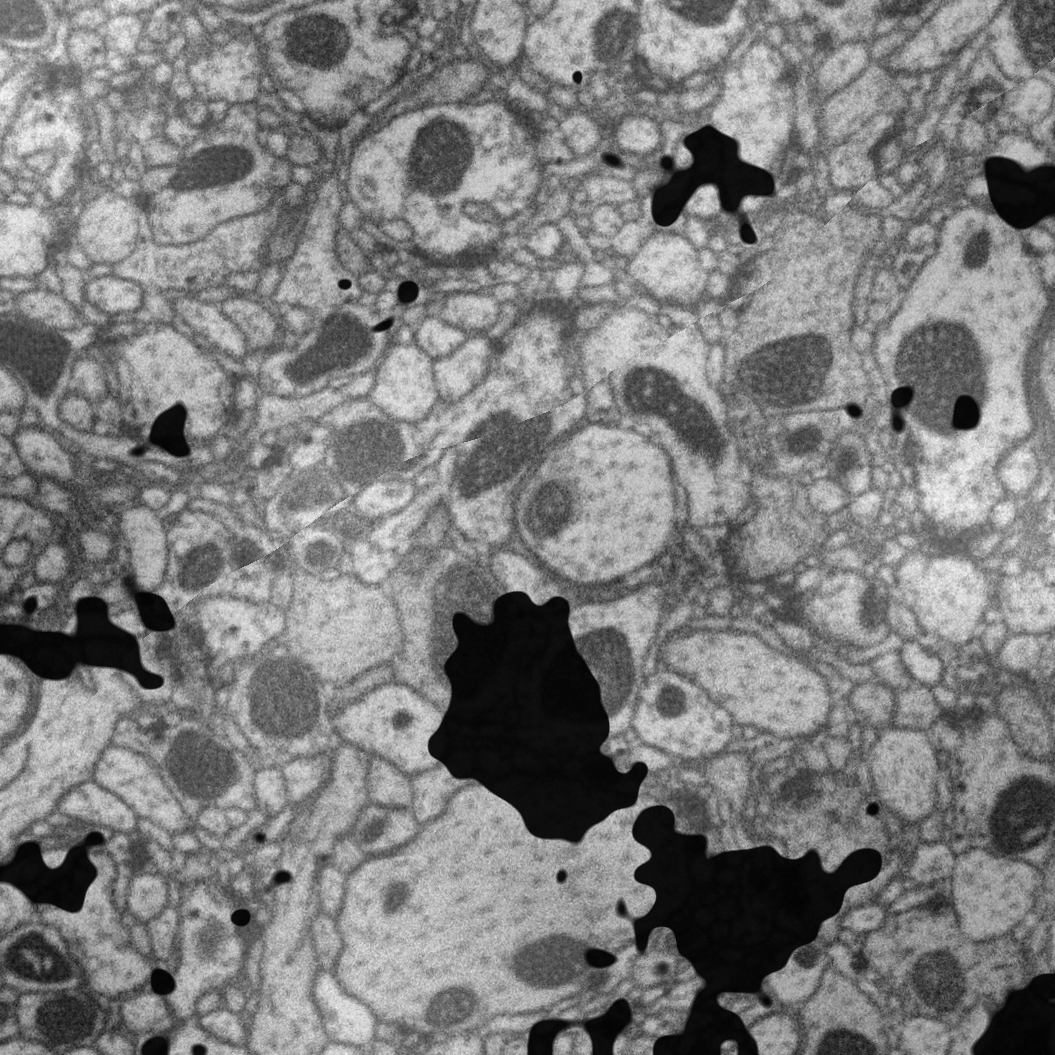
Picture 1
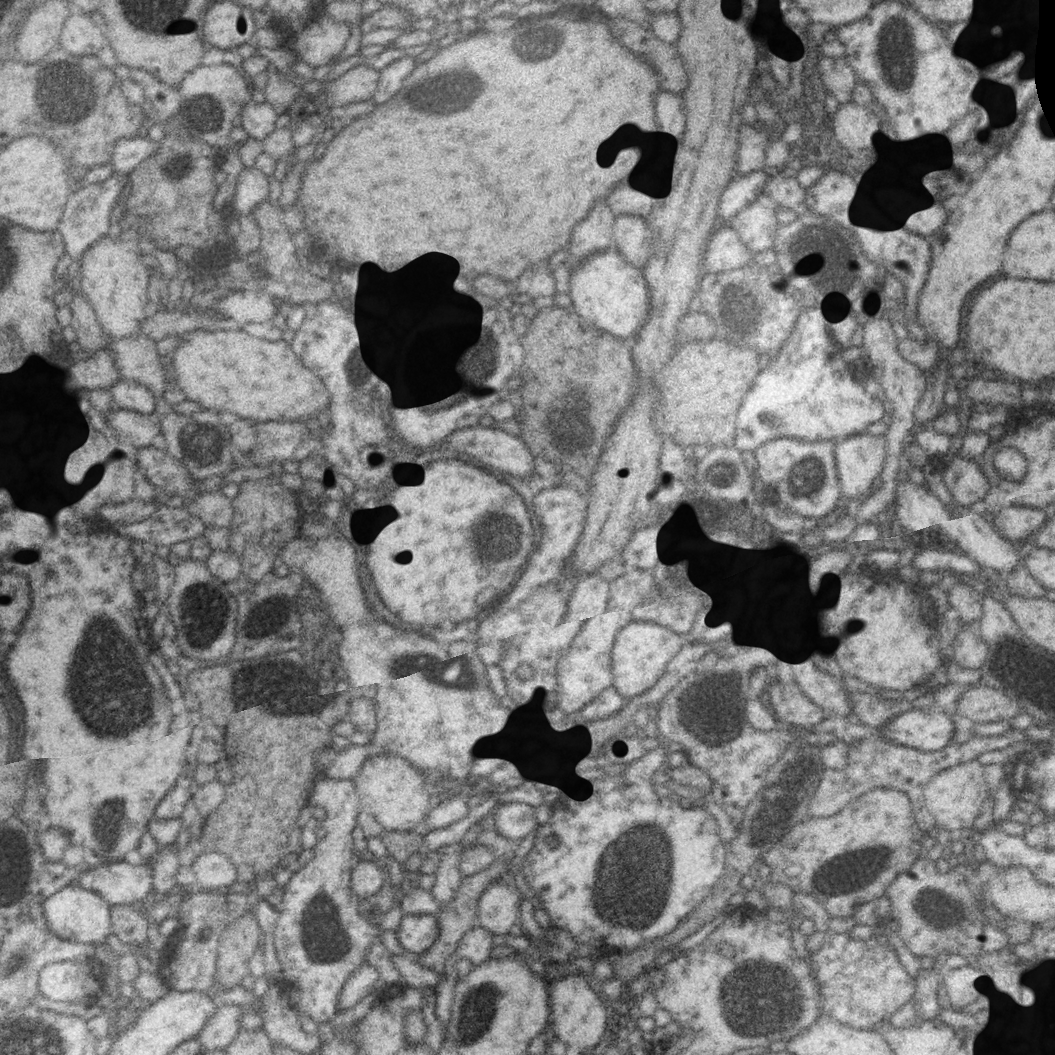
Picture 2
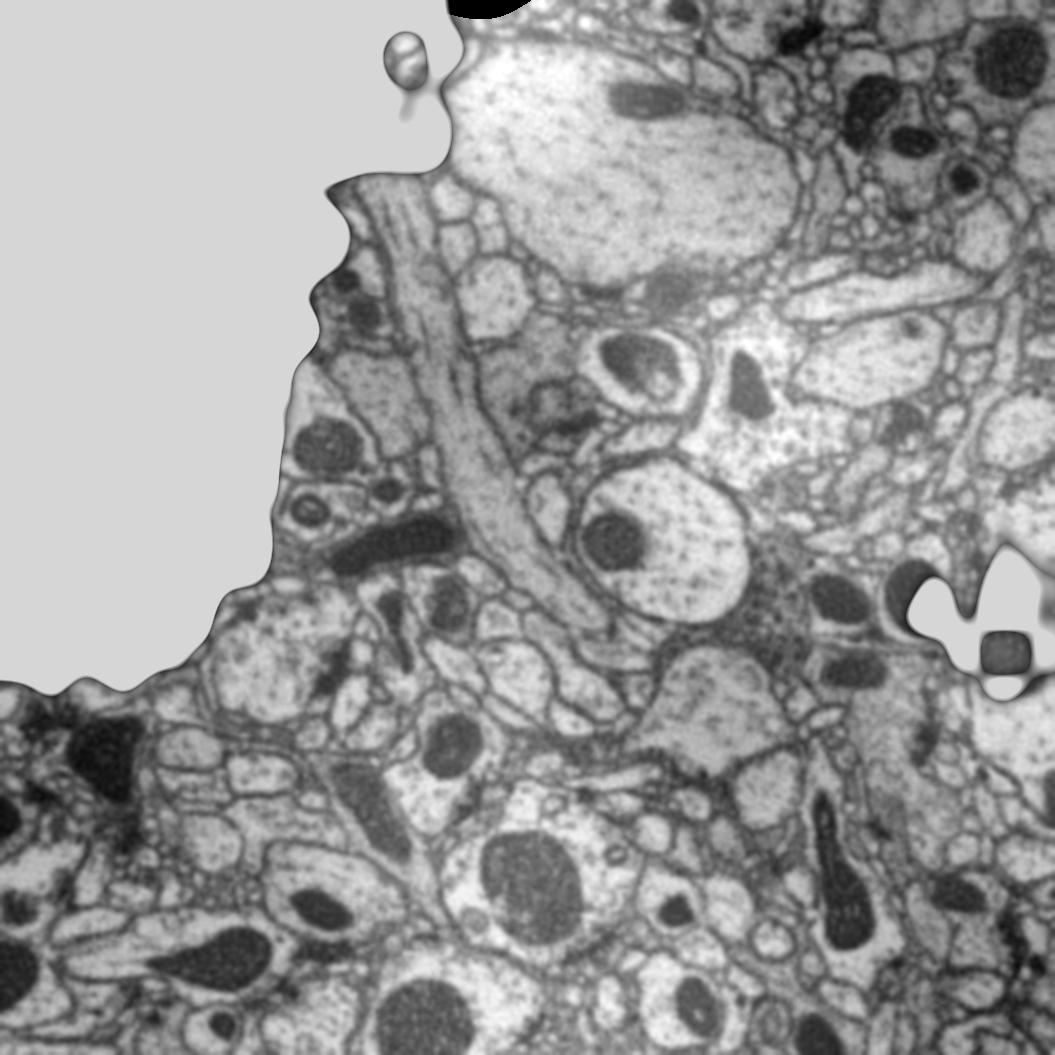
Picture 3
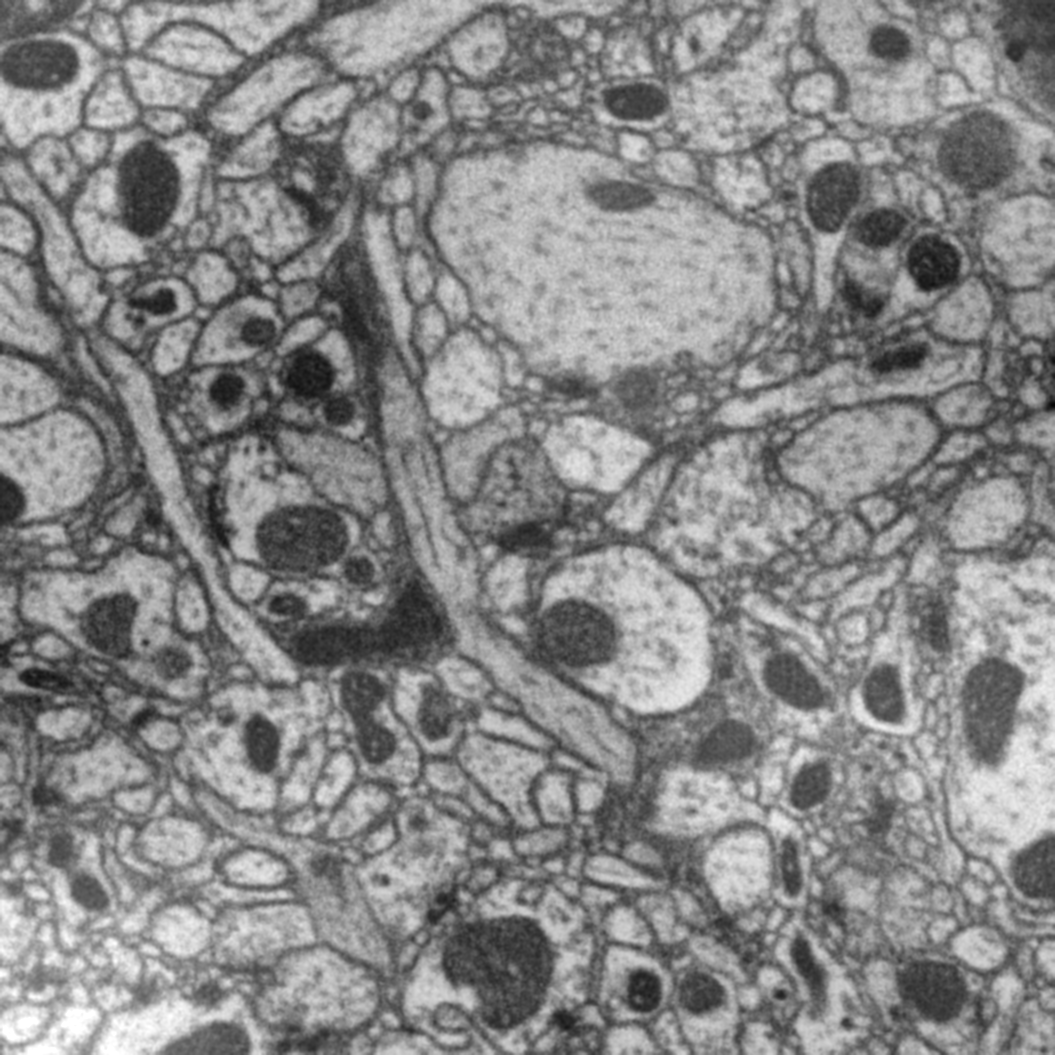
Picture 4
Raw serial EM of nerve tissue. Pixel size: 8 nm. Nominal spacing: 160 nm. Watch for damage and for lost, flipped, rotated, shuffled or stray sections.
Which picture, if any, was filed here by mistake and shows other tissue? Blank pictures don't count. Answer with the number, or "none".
none

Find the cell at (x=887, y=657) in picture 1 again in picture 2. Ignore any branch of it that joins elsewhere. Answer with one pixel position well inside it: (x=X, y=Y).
(x=129, y=395)

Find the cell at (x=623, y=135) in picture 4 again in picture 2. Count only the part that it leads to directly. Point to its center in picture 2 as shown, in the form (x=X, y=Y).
(x=392, y=77)

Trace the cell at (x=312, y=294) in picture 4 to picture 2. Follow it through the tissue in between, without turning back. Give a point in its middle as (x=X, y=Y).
(x=786, y=190)

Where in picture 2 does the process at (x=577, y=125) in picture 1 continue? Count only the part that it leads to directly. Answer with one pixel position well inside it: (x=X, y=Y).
(x=498, y=912)

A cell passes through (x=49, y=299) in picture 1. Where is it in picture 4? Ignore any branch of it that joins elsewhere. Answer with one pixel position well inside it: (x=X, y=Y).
(x=173, y=842)

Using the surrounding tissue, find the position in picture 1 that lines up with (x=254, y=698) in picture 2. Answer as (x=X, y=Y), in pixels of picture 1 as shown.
(x=800, y=370)

